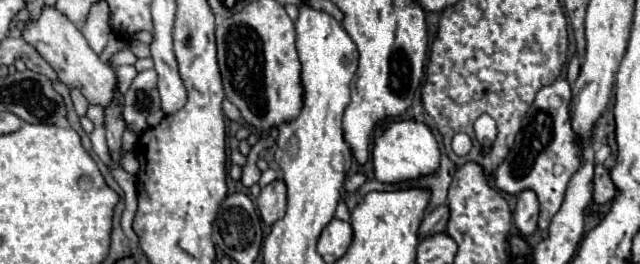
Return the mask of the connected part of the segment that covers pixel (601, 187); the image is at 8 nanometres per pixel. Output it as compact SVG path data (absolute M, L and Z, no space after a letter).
M596 165L596 173L594 173L594 181L592 181L594 203L606 203L606 201L614 199L616 193L618 193L618 189L610 179L610 167L608 165Z

